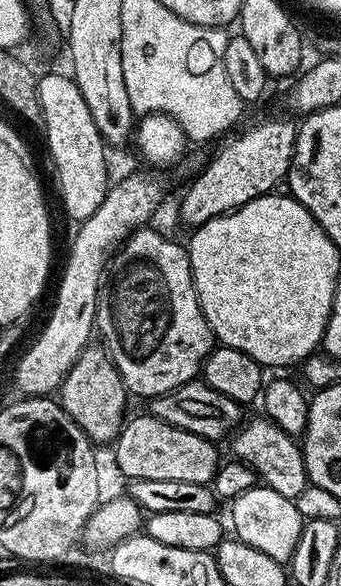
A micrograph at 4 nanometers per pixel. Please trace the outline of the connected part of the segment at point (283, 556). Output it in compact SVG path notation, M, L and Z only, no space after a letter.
M255 484L238 498L232 499L233 526L237 529L236 537L251 548L258 549L266 556L282 564L288 564L293 558L295 544L299 544L299 536L303 532L306 519L301 518L298 503L287 496L279 496L269 486Z

